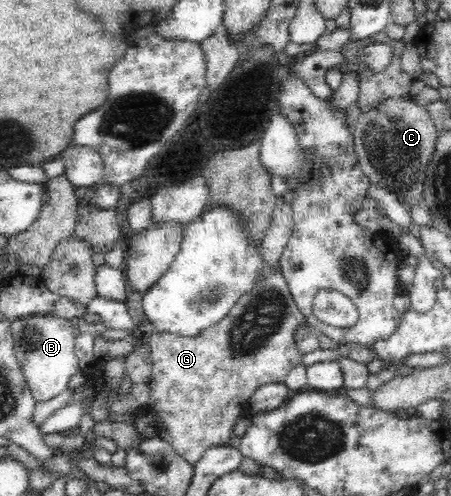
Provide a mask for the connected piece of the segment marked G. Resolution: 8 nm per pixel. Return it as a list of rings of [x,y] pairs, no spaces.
[[[278,195],[272,213],[270,228],[261,242],[260,255],[264,262],[263,271],[255,277],[254,287],[238,298],[234,309],[214,326],[208,327],[196,337],[179,336],[162,332],[153,332],[148,345],[151,349],[151,374],[146,382],[151,397],[147,411],[158,417],[158,435],[178,453],[188,464],[195,468],[196,463],[204,456],[209,447],[226,446],[233,436],[233,425],[248,403],[238,403],[250,396],[261,385],[282,383],[291,369],[301,363],[300,348],[297,347],[296,335],[302,327],[308,327],[306,317],[298,310],[287,281],[279,267],[280,257],[288,245],[294,230],[294,219],[290,203]]]

